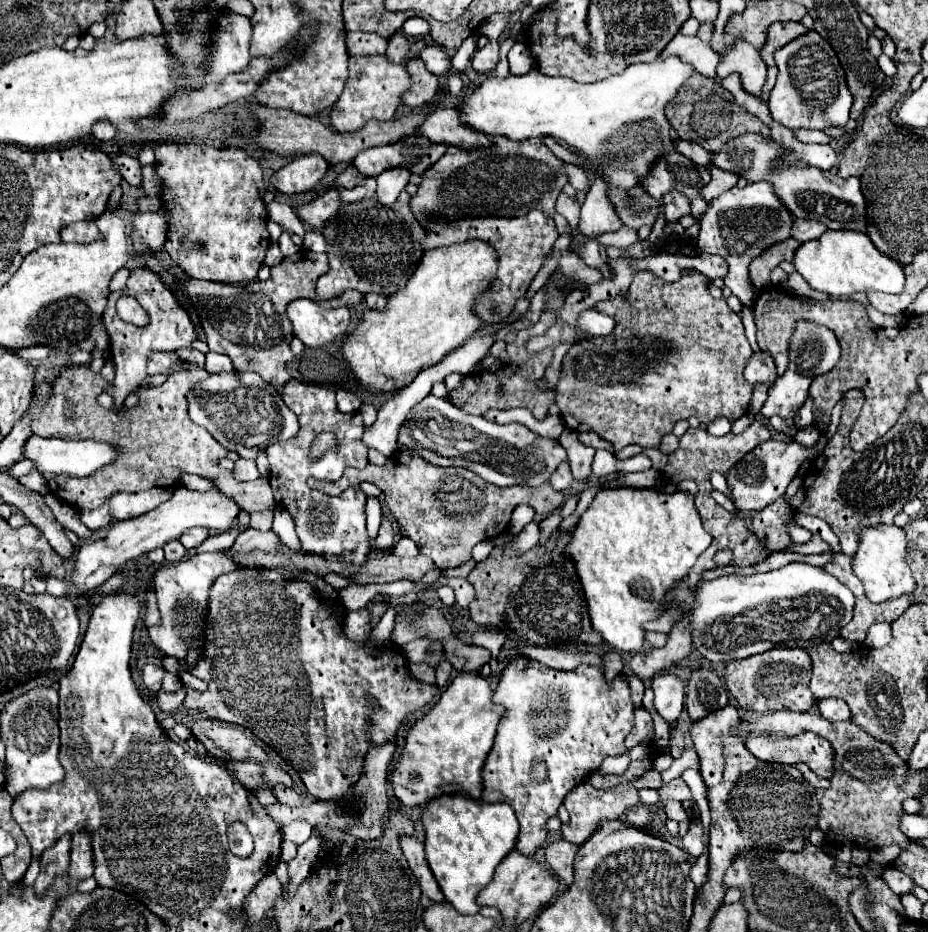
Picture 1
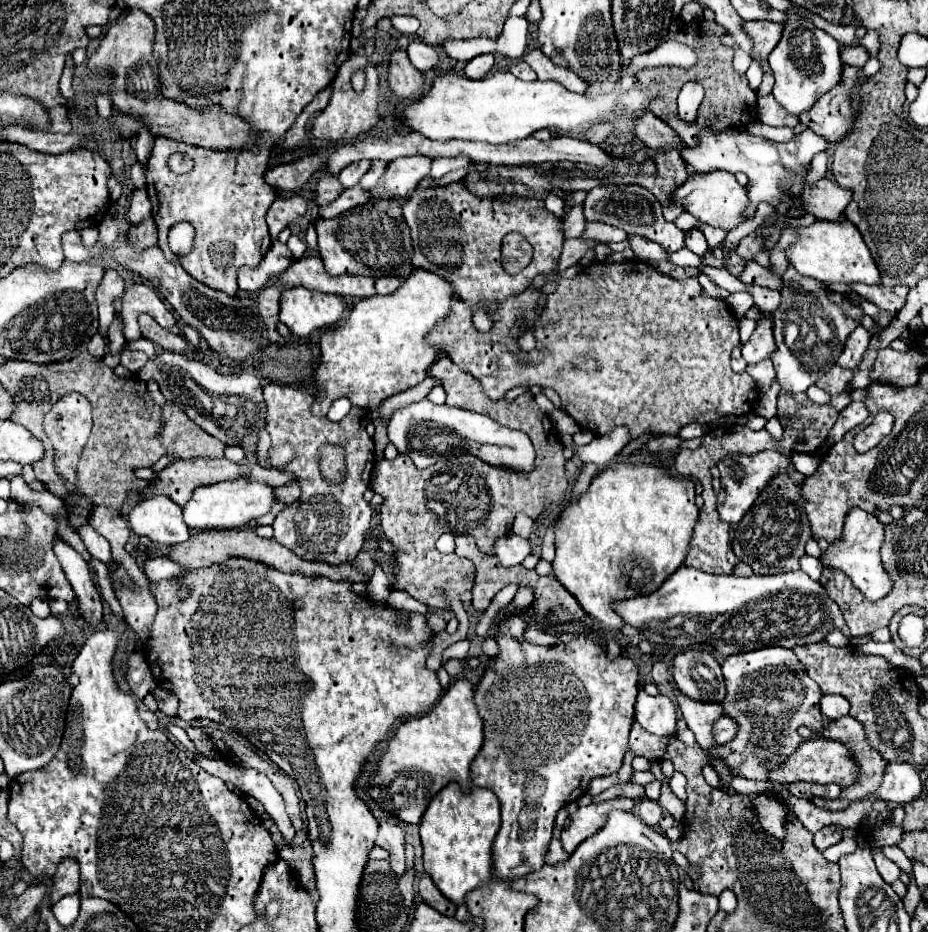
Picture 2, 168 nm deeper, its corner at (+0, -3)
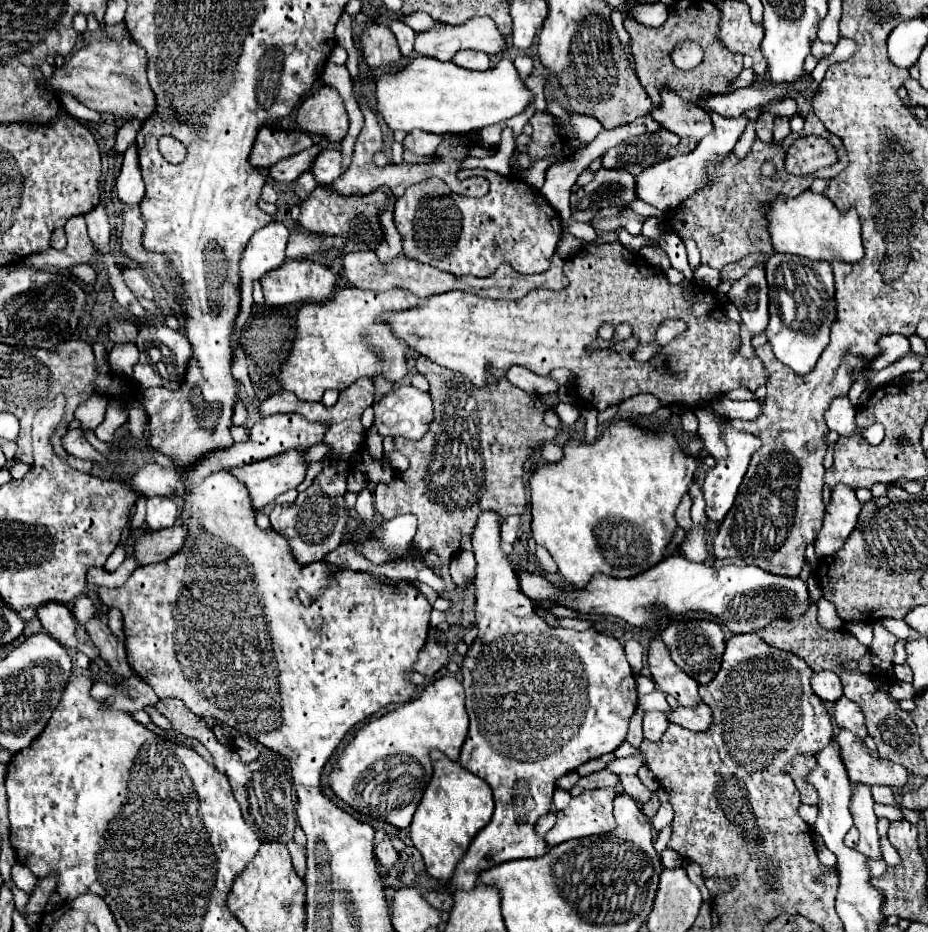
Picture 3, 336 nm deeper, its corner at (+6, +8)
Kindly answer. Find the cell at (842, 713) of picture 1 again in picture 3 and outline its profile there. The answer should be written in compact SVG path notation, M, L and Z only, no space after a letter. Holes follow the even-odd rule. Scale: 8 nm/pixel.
M821 671L821 673L815 673L813 675L813 691L815 695L821 699L821 701L837 701L843 697L843 685L839 681L839 677L835 673L829 673L829 671Z

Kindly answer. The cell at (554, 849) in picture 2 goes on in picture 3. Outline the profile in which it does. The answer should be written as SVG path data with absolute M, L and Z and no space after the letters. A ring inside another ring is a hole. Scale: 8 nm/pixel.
M549 811L545 817L539 817L535 831L537 831L539 837L545 837L545 833L547 833L549 829L553 829L553 825L555 825L555 813Z

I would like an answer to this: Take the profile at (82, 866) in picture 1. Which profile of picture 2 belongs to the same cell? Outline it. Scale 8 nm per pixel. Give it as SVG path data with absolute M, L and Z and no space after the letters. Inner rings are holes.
M65 858L53 876L53 884L49 890L49 902L55 904L63 896L79 892L79 864L71 858Z

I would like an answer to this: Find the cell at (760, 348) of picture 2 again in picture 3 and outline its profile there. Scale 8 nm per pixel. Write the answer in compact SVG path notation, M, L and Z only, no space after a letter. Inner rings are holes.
M755 265L741 279L737 279L727 293L731 303L741 311L743 325L749 329L751 337L763 333L769 323L767 291L769 289L765 281L765 267Z

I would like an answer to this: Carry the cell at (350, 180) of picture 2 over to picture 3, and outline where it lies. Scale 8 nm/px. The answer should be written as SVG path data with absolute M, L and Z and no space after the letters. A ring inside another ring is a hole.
M323 149L321 157L313 163L313 175L319 185L329 185L335 179L343 175L343 163L341 163L341 151L337 149Z

